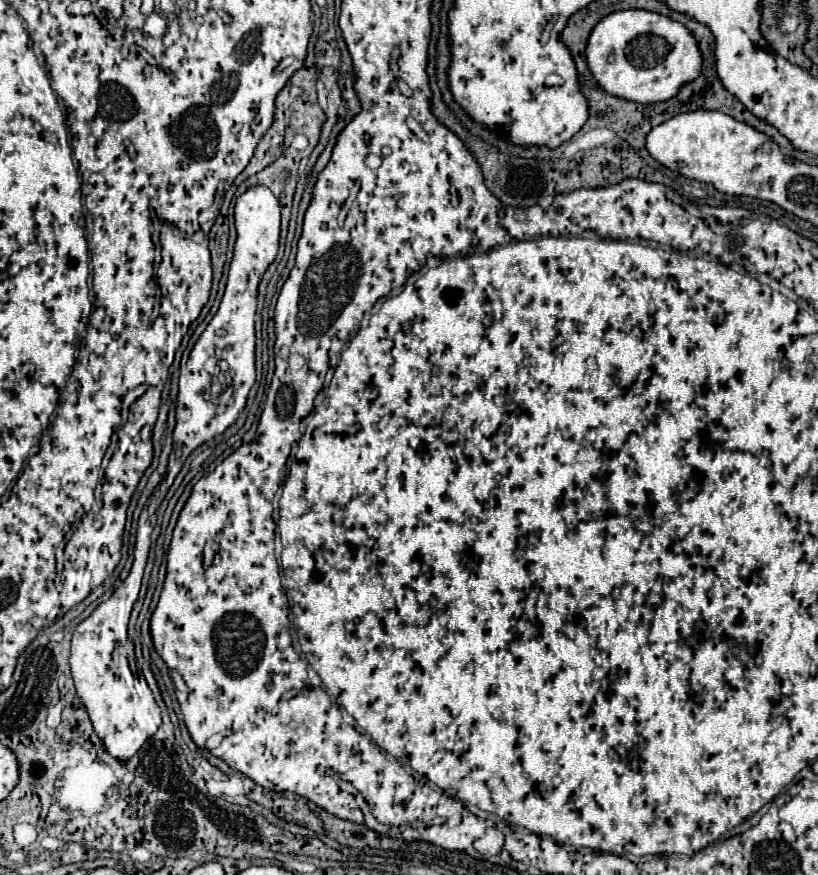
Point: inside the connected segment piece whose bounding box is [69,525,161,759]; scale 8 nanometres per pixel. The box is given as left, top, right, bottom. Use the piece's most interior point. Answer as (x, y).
(121, 707)

